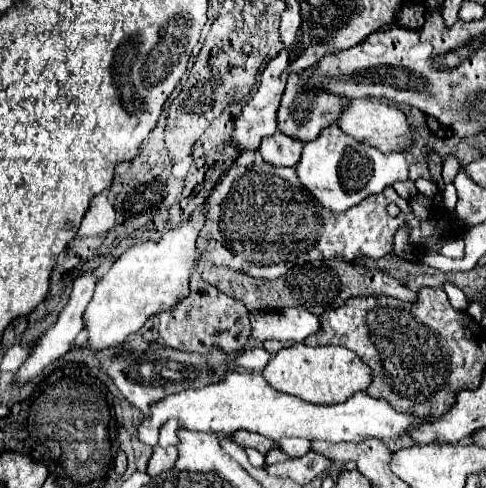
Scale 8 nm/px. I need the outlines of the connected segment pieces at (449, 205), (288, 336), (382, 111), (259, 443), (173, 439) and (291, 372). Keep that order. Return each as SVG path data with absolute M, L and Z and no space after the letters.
M445 184L445 188L443 188L443 204L445 204L447 210L455 210L457 192L455 192L455 186L453 184Z
M285 308L281 312L253 312L251 314L251 340L293 340L303 342L307 336L319 332L319 316L301 310Z
M351 100L339 120L339 126L345 134L353 136L359 142L365 142L369 146L375 146L377 150L391 154L391 152L405 152L413 144L411 126L407 122L407 116L393 104L385 102L371 102L371 100Z
M247 430L235 432L235 434L233 434L233 440L239 442L243 448L255 448L255 450L259 450L261 454L267 454L269 450L279 448L277 442L269 442L269 438L263 438L263 436L259 436L259 434L247 432Z
M171 420L171 422L165 422L161 428L159 428L159 446L167 448L167 446L177 446L179 444L179 438L177 438L177 426L179 422Z
M293 344L271 358L263 370L263 376L275 390L297 396L311 404L339 404L371 384L371 368L363 364L357 354L339 346L313 348L305 344Z

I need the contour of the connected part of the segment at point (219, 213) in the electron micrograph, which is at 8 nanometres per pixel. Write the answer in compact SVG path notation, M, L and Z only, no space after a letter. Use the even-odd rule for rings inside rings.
M261 162L253 166L233 166L217 182L209 196L207 220L199 234L197 246L215 266L225 266L249 276L279 278L293 266L305 266L317 260L379 260L393 254L393 236L401 226L409 228L409 244L417 256L425 254L423 242L435 232L445 234L449 240L463 236L463 226L459 226L449 212L431 212L427 220L415 218L409 200L401 198L391 186L387 186L381 194L367 196L351 210L335 216L335 228L331 228L331 212L319 208L315 198L303 190L295 168L281 168ZM389 202L397 202L401 208L397 218L387 216L385 206Z

